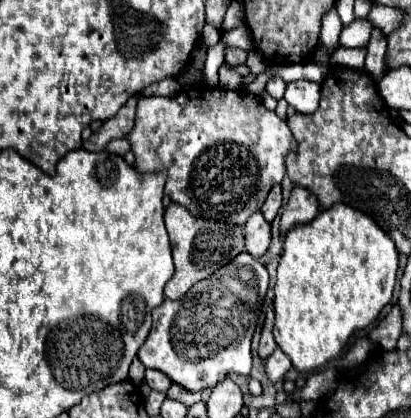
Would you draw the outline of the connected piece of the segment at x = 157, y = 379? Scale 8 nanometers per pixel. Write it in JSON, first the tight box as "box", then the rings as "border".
{"box":[146,370,172,392],"border":[[[146,370],[146,382],[156,392],[166,392],[172,386],[170,378],[166,378],[166,374],[162,374],[158,370]]]}

